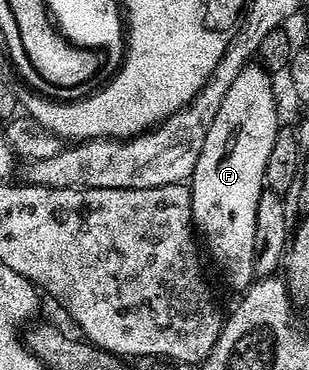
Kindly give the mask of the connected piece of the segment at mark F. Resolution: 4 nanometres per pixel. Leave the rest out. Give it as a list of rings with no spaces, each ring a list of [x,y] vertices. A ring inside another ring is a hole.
[[[247,65],[242,69],[210,124],[202,153],[198,153],[198,165],[194,165],[190,180],[193,224],[198,228],[203,242],[204,239],[208,242],[213,261],[220,266],[225,281],[236,293],[247,291],[254,282],[254,216],[258,213],[258,197],[266,190],[264,174],[266,161],[270,161],[270,148],[282,126],[280,115],[276,112],[276,91],[272,88],[272,79],[273,76],[260,65]]]

